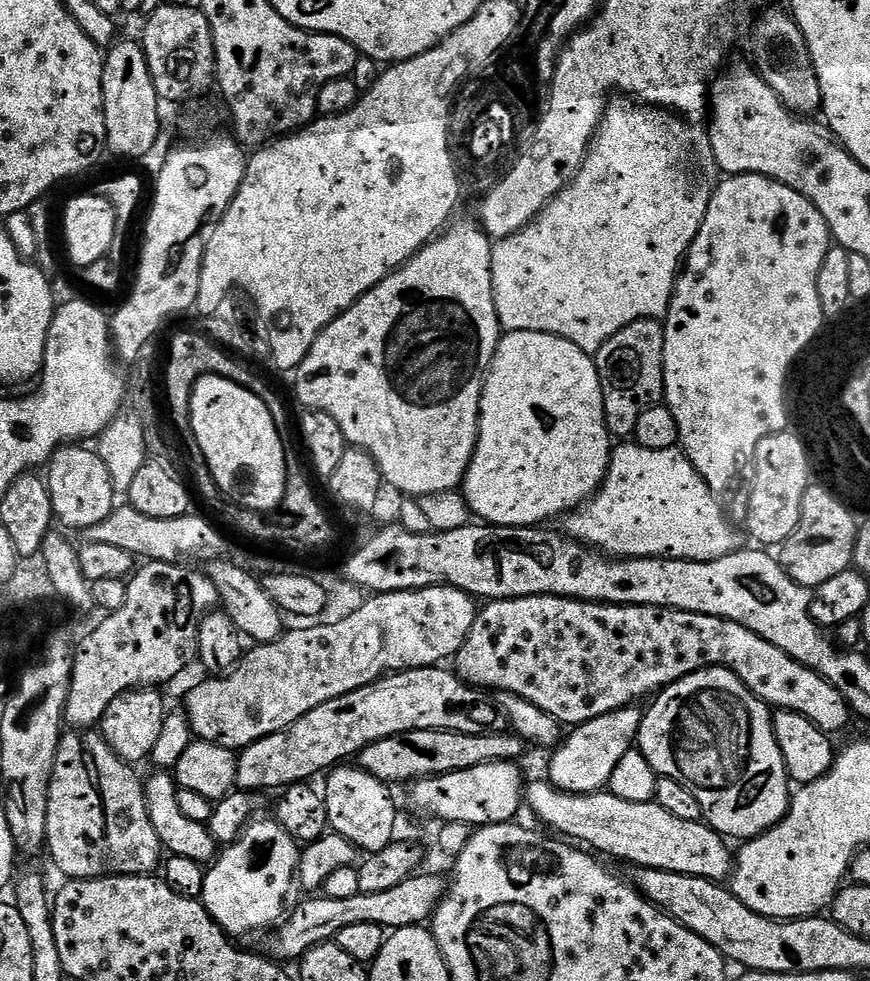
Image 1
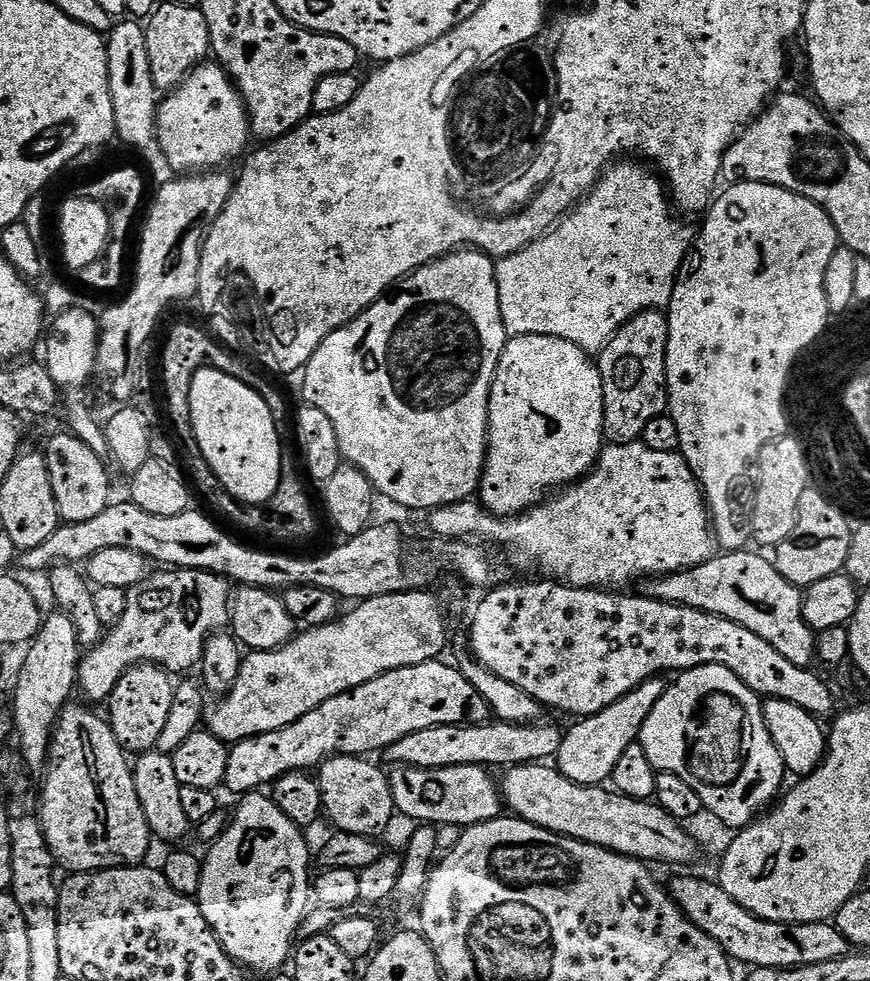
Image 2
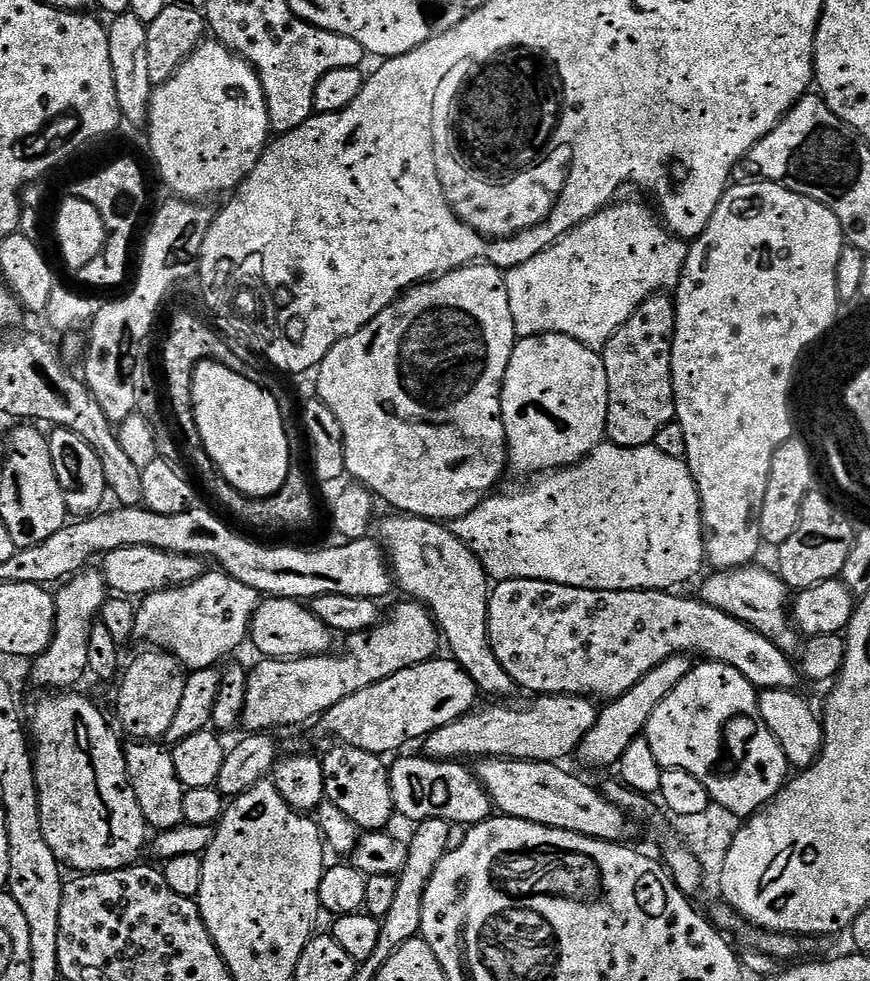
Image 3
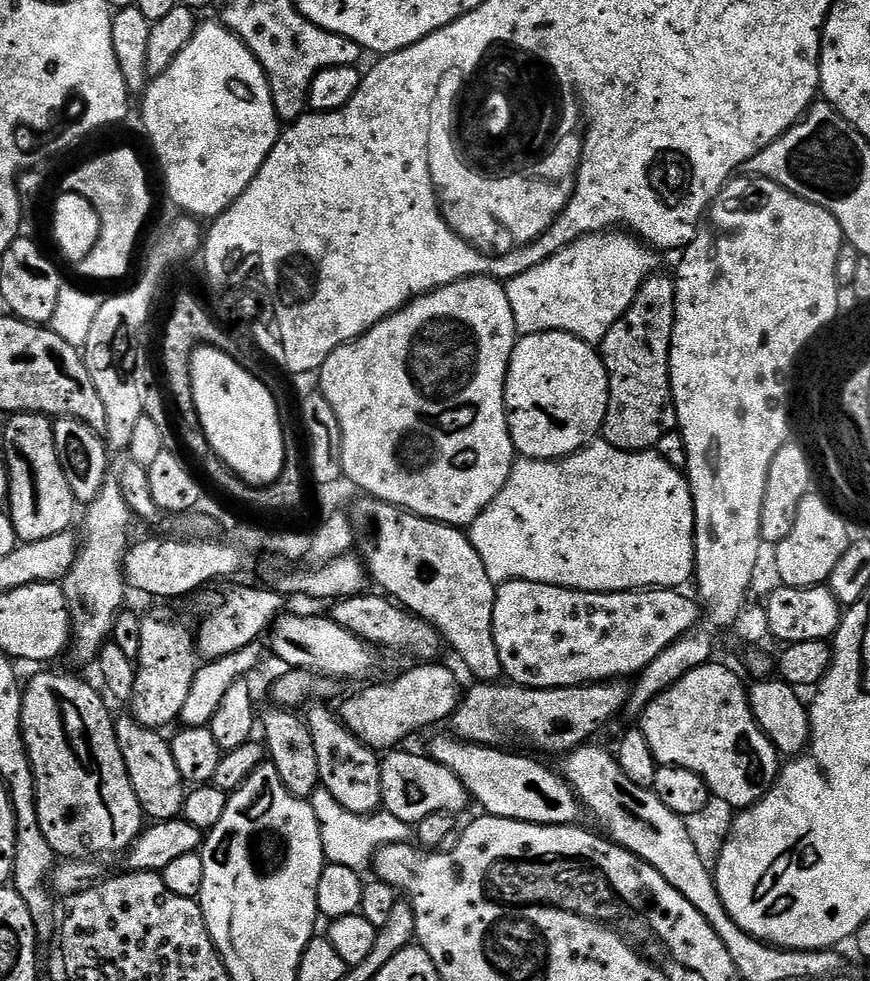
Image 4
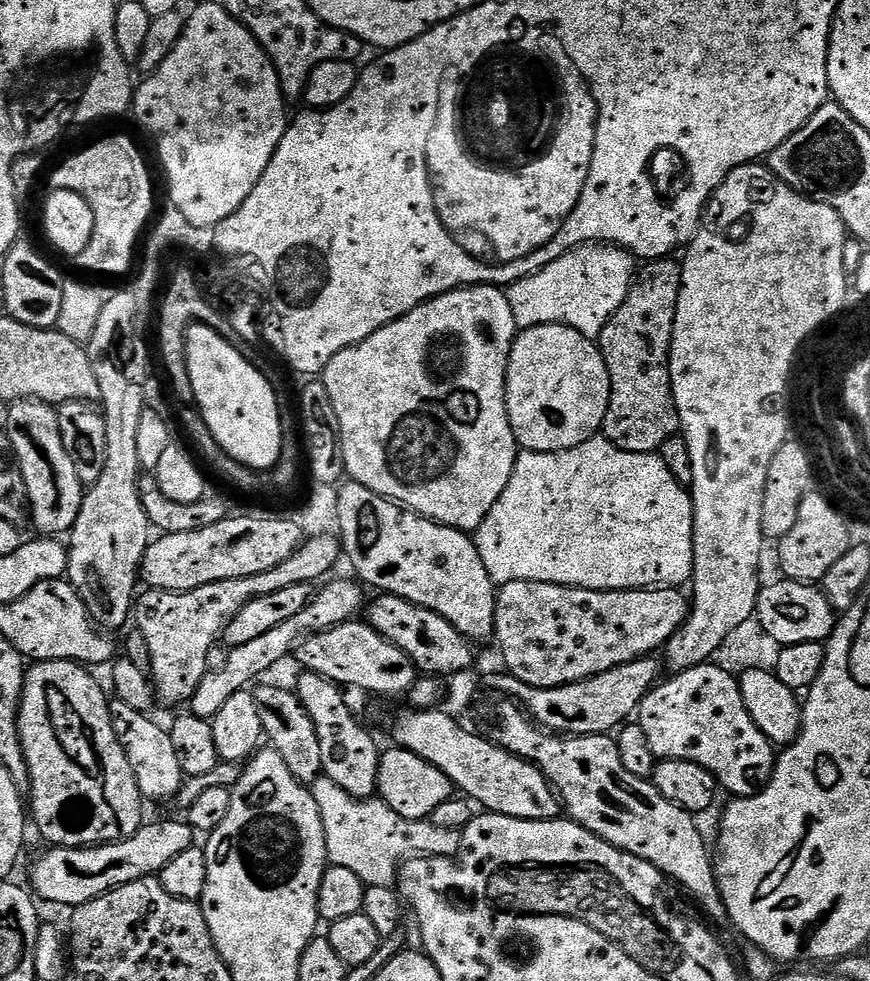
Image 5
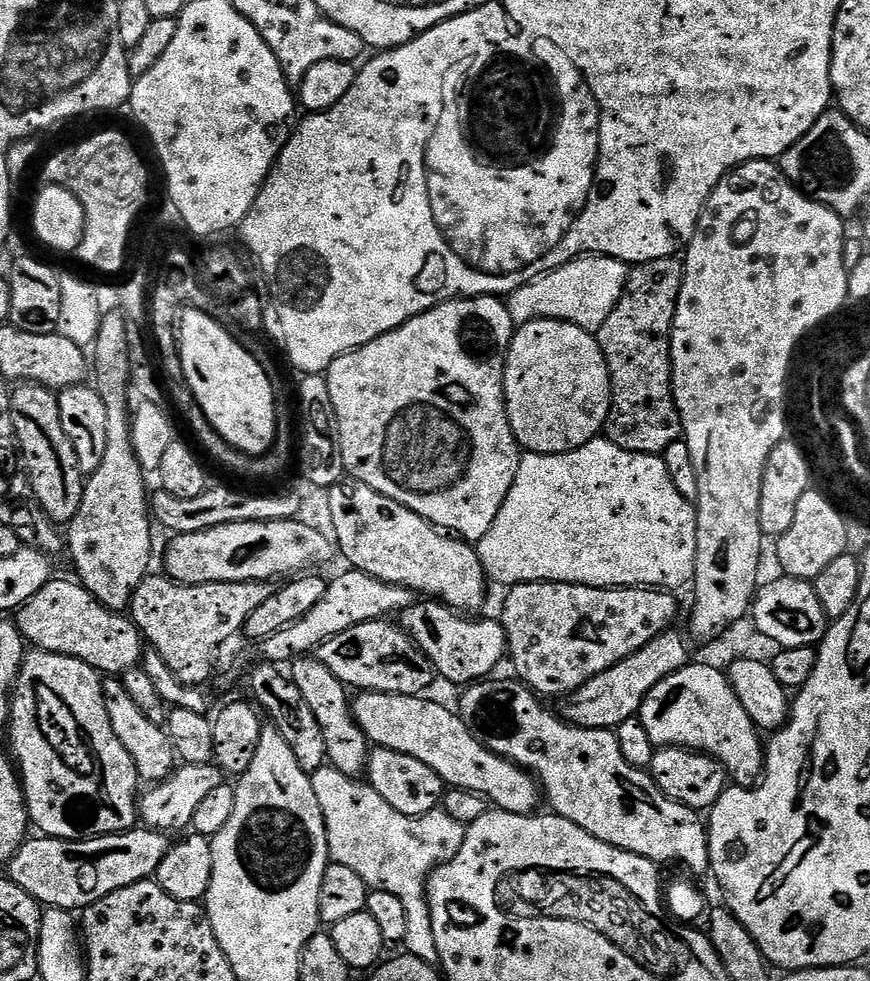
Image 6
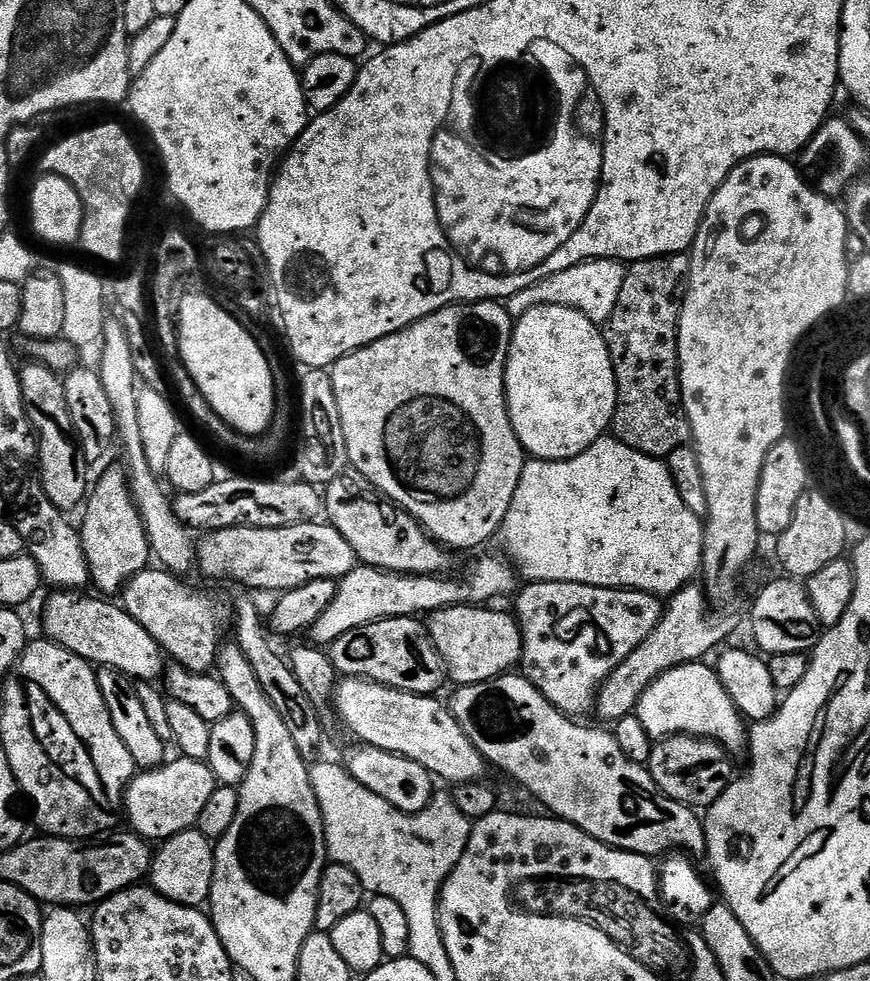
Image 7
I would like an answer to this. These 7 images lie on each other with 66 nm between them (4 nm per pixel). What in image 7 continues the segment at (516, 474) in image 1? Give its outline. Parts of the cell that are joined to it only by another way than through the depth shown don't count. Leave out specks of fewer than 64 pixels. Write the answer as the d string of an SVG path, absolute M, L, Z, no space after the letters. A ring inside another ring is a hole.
M549 304L538 306L518 317L512 329L512 341L508 347L508 364L504 367L504 399L508 406L508 417L514 426L514 434L531 459L566 460L578 458L578 454L582 454L584 450L594 446L594 442L598 442L601 436L611 429L614 410L616 409L616 375L601 325L596 324L590 318L586 318L586 314L582 314L578 310L564 306L550 306Z

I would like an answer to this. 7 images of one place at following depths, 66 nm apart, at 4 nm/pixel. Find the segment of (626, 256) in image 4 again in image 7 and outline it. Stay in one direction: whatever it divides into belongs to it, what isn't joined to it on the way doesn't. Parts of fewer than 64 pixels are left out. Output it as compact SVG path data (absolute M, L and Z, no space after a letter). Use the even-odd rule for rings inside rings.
M588 260L585 264L562 270L562 274L548 276L534 286L516 292L506 302L506 307L513 318L518 318L538 306L564 306L578 310L586 314L586 318L604 326L610 314L614 314L614 306L618 306L618 294L622 294L625 271L625 265L618 260Z

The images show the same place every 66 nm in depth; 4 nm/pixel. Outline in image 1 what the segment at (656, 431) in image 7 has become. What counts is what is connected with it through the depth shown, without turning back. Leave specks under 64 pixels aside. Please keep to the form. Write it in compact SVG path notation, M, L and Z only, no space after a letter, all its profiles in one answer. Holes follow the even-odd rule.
M660 320L630 322L595 354L598 378L602 382L602 402L606 426L613 437L628 438L635 433L638 418L664 400L664 326Z

